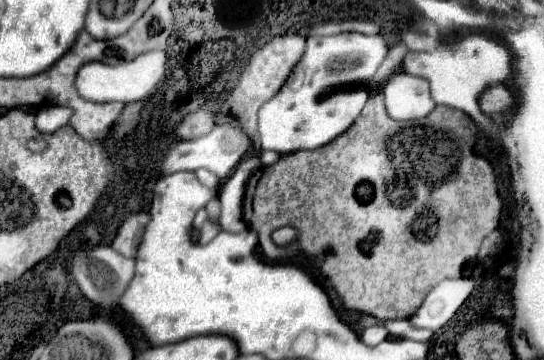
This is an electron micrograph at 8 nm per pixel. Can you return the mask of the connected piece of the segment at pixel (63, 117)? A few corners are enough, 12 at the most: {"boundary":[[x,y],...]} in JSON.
{"boundary":[[42,107],[36,129],[54,133],[70,119],[68,107]]}

